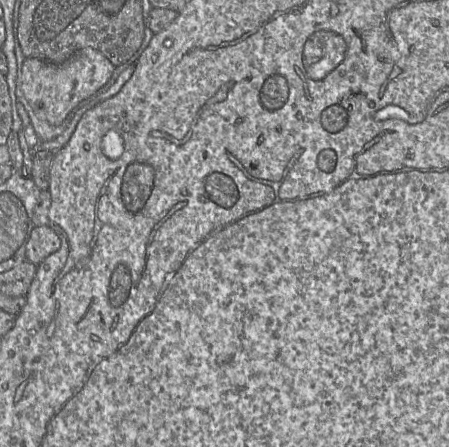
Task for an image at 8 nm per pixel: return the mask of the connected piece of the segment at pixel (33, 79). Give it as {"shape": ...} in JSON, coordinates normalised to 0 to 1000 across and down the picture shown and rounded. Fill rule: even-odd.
{"shape":[[[187,107],[136,143],[56,130],[47,161],[47,204],[89,268],[114,280],[151,280],[160,248],[247,177],[256,148],[223,116]]]}

